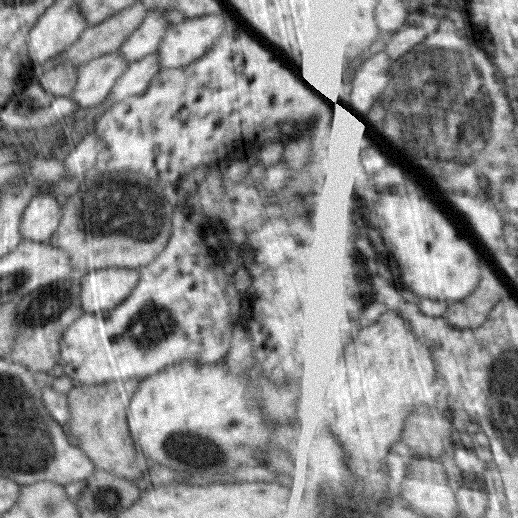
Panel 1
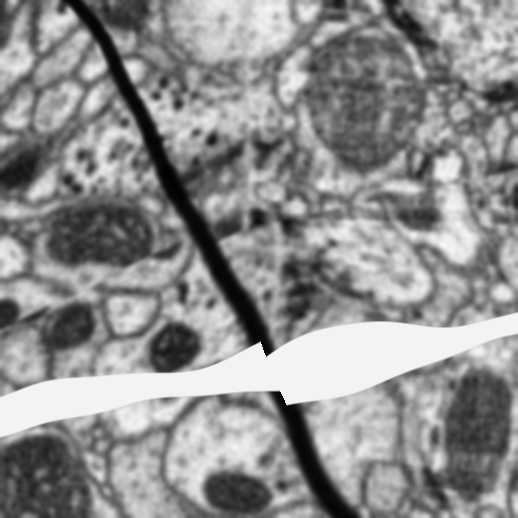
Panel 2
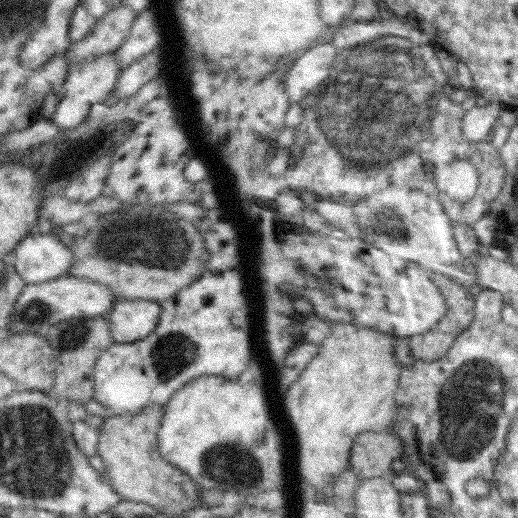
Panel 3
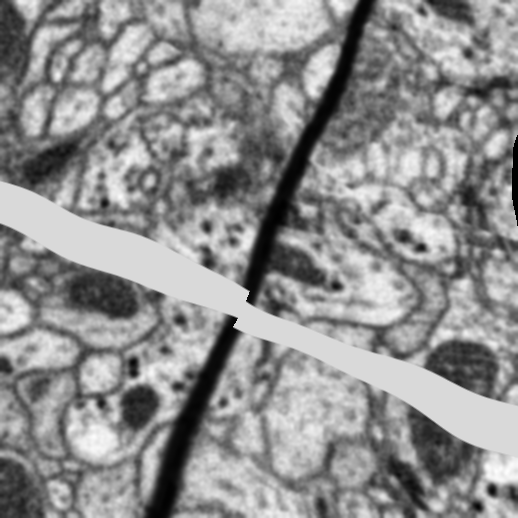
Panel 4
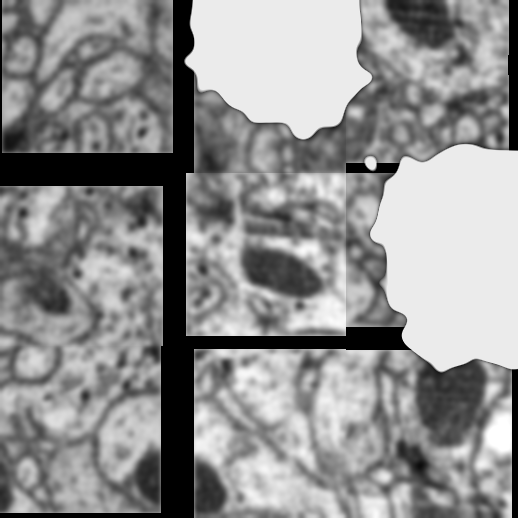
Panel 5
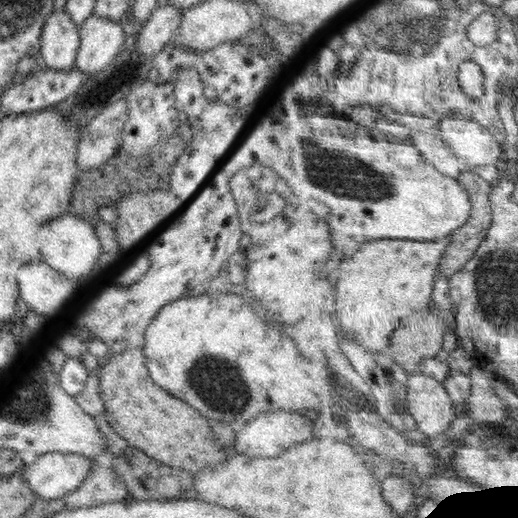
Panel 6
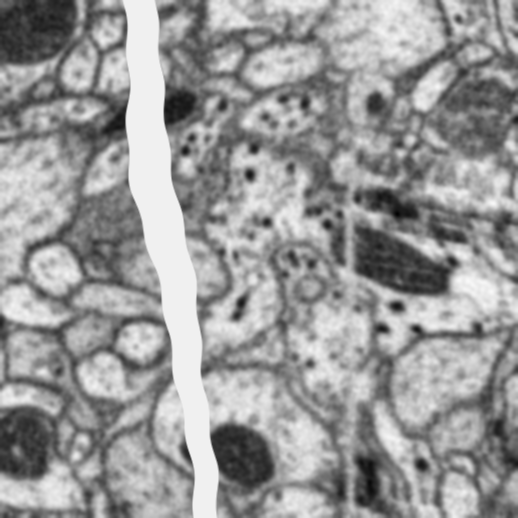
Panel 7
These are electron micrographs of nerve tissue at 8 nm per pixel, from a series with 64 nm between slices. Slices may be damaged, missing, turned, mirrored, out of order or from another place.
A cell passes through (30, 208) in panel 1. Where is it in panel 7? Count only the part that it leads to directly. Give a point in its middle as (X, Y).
(55, 269)

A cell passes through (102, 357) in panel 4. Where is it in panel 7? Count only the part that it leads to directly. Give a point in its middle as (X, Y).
(140, 342)

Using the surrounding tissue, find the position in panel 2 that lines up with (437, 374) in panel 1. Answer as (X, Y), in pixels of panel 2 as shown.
(397, 431)

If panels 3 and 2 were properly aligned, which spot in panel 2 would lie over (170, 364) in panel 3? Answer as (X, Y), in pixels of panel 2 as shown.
(168, 359)

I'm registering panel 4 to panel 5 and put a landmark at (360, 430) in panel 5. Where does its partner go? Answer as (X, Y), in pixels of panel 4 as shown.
(352, 438)

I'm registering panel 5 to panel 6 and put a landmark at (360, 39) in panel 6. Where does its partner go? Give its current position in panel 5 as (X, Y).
(319, 170)

